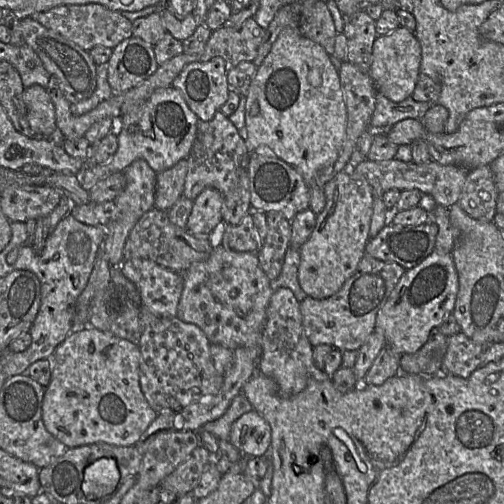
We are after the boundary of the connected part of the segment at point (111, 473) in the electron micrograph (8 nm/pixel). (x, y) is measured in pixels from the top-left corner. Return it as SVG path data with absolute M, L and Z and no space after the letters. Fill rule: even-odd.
M102 457L84 471L82 490L88 500L98 500L113 495L120 481L120 471L114 458Z

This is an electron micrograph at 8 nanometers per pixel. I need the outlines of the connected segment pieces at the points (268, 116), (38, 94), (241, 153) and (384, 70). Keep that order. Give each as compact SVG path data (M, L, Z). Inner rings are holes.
M282 29L267 57L253 78L245 105L245 129L251 152L271 151L293 166L309 187L309 209L317 215L326 204L324 185L333 178L332 168L338 159L346 137L347 108L339 71L331 56L318 43L302 36L299 31Z
M39 85L27 87L23 91L27 108L27 118L36 137L50 138L57 129L55 109L45 88Z
M220 110L210 121L198 121L196 137L187 157L187 174L183 197L195 200L207 187L217 189L224 198L235 186L240 176L240 168L247 166L249 151L239 130Z
M399 27L393 32L377 36L373 44L369 75L378 93L393 102L401 102L413 94L421 65L421 47L414 32Z

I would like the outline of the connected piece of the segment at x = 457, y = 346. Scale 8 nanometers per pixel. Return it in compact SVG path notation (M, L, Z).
M461 331L448 339L448 347L444 356L441 371L444 374L469 377L482 365L485 344L473 342Z

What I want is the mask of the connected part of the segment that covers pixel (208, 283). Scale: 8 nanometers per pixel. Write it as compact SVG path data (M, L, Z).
M216 242L206 260L192 264L183 273L183 282L178 319L197 325L210 343L230 350L260 347L266 309L275 287L261 268L257 252L237 252Z

